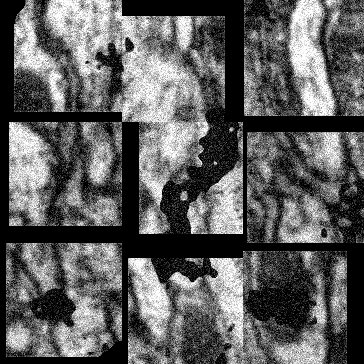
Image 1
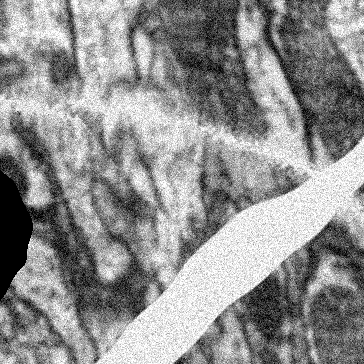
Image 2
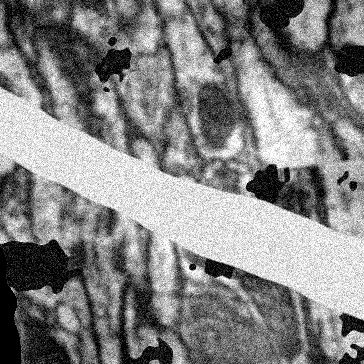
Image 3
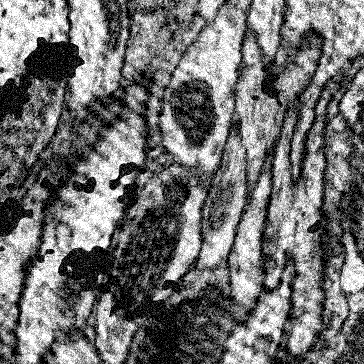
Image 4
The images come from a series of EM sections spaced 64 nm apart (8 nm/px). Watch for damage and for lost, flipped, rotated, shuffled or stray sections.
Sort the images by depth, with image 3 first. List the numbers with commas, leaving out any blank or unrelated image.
3, 4, 1, 2

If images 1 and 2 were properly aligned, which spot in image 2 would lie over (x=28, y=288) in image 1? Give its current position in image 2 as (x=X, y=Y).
(x=64, y=353)

